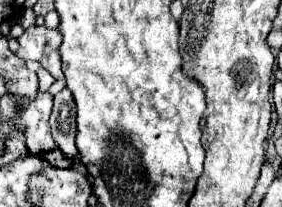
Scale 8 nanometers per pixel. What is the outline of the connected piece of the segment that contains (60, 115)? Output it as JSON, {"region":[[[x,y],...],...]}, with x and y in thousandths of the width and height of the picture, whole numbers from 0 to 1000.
{"region":[[[220,430],[213,449],[191,459],[191,527],[177,556],[177,614],[184,614],[184,652],[206,691],[206,720],[241,749],[248,768],[262,768],[262,749],[277,749],[270,720],[270,488],[262,459],[248,449],[248,430]]]}

